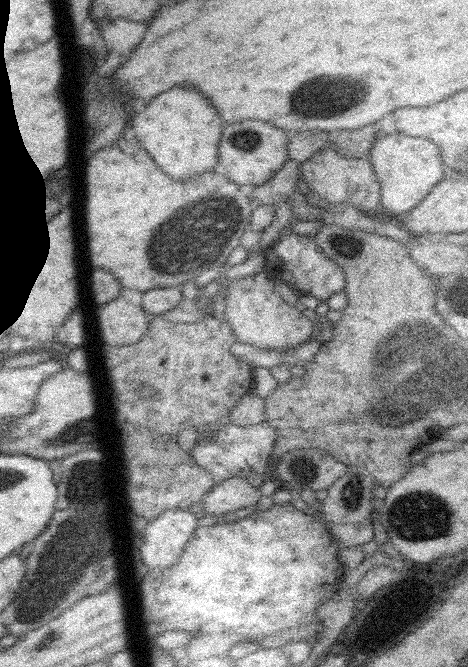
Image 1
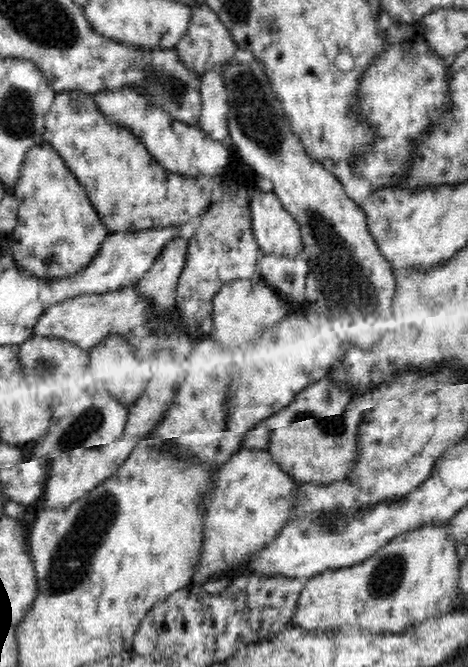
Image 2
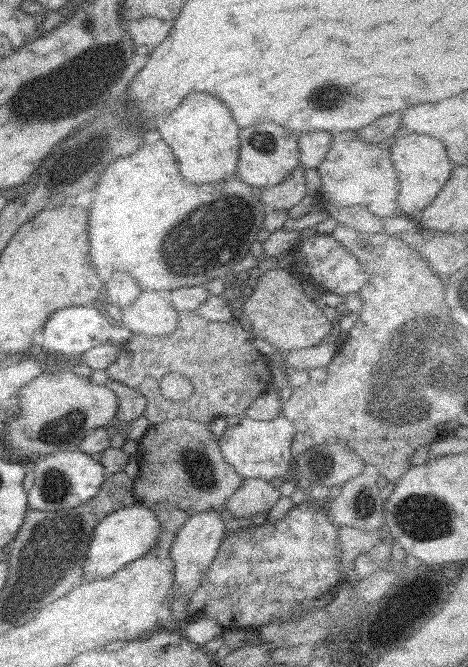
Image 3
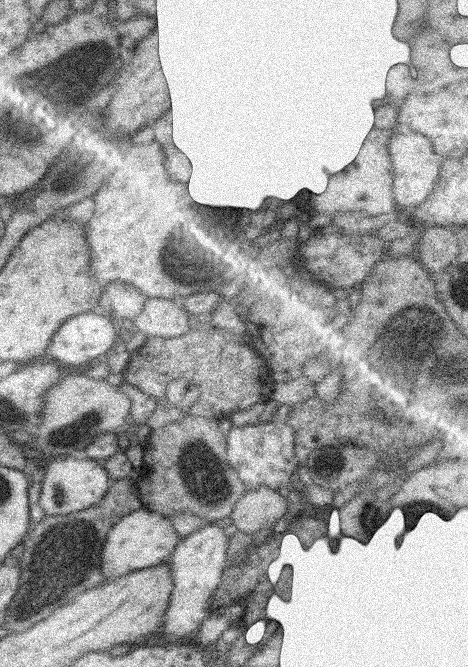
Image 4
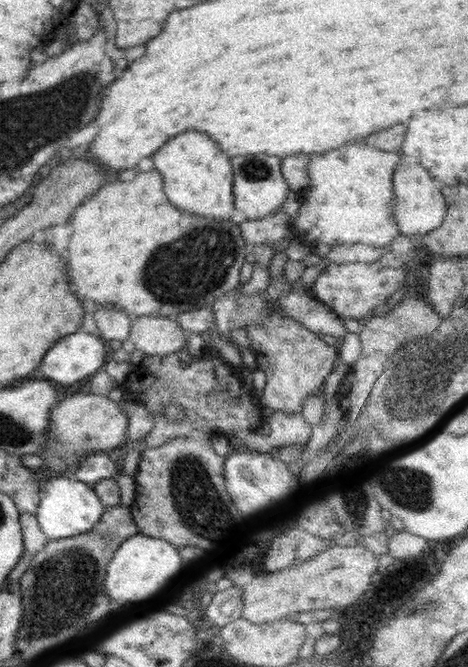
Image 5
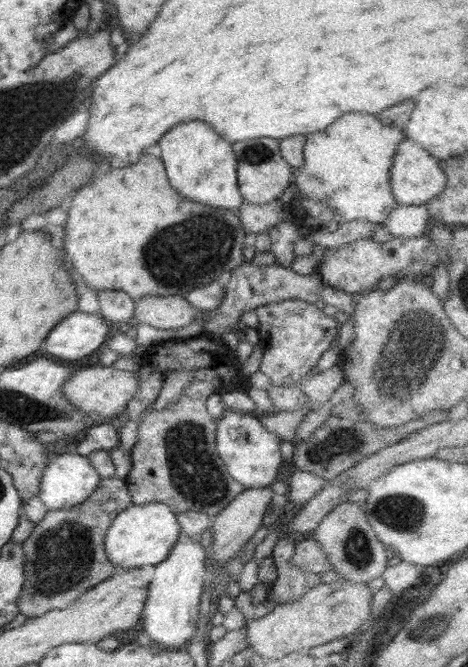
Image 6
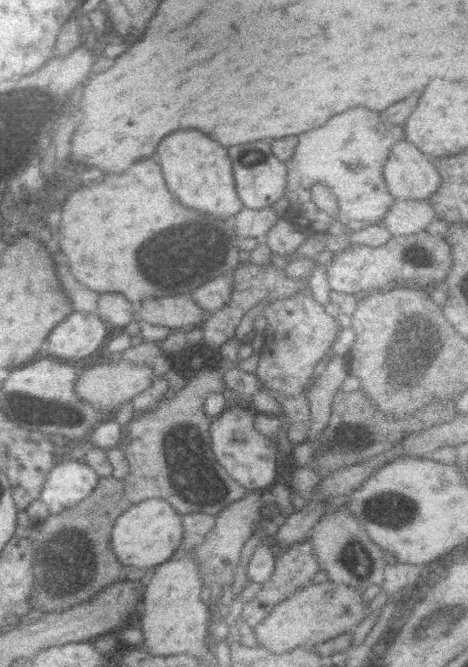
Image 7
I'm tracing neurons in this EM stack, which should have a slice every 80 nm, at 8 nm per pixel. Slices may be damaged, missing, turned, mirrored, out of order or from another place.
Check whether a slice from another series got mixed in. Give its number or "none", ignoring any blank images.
2

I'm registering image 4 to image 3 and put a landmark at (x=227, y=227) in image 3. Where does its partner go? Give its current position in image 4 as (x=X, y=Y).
(x=218, y=224)

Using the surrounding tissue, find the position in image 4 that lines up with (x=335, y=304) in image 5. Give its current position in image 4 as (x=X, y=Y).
(x=329, y=275)

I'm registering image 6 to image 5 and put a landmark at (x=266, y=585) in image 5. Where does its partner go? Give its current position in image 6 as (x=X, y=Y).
(x=275, y=625)

